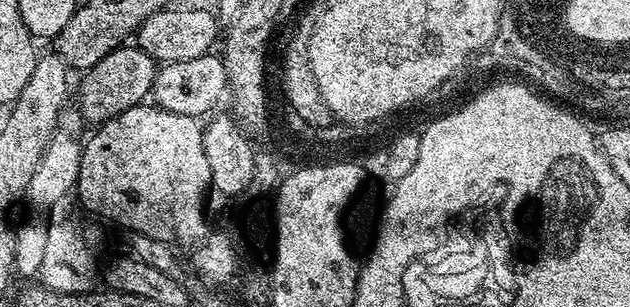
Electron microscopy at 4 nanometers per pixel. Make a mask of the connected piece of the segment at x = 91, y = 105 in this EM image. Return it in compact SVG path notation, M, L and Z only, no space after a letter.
M123 46L109 52L96 66L85 73L82 80L82 93L77 103L86 122L101 122L111 120L124 110L135 108L151 95L154 87L156 62L144 49L137 46Z

